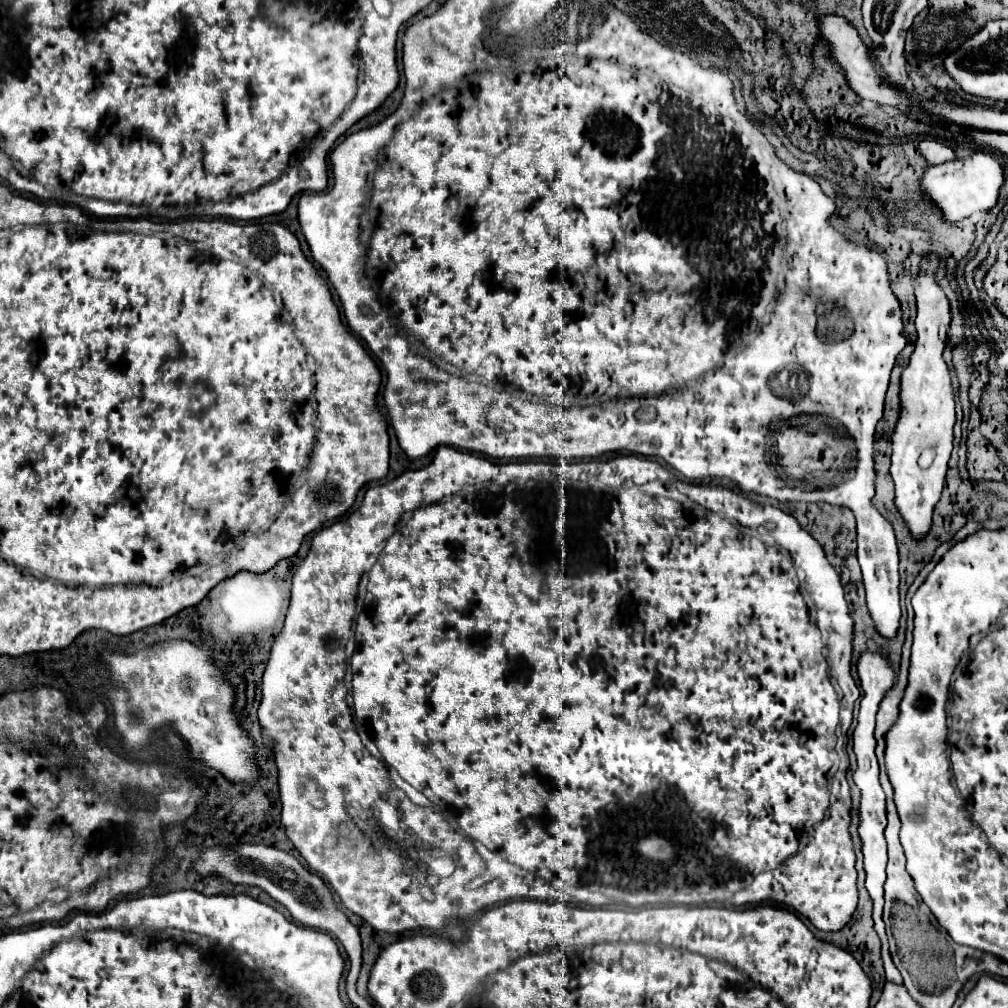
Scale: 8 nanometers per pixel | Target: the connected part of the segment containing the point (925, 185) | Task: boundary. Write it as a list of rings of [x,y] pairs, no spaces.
[[[976,151],[964,159],[952,159],[942,165],[926,167],[920,177],[920,191],[940,211],[944,221],[954,223],[972,213],[992,209],[998,199],[1002,183],[1004,183],[1004,173],[1000,159],[996,159],[990,153]]]

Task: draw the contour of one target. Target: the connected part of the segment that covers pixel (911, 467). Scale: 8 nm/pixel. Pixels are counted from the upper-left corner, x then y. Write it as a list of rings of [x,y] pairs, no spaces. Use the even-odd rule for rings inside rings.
[[[936,255],[924,257],[920,265],[920,275],[916,279],[916,303],[918,303],[918,317],[916,317],[916,331],[918,341],[916,349],[910,357],[910,365],[902,373],[902,413],[892,435],[892,467],[890,475],[896,485],[896,509],[902,515],[912,539],[920,541],[930,533],[932,527],[932,513],[936,503],[942,495],[944,475],[948,471],[948,459],[952,451],[952,427],[956,423],[954,417],[954,399],[952,399],[952,385],[950,373],[942,359],[942,351],[946,347],[946,337],[950,329],[950,303],[944,291],[934,281],[934,269],[938,265]],[[926,449],[934,449],[936,457],[930,469],[922,469],[918,465],[920,455]]]

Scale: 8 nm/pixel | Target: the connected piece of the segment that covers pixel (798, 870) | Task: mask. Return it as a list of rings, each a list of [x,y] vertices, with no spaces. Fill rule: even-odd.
[[[440,447],[440,449],[438,449],[438,451],[436,451],[436,457],[434,457],[434,461],[432,461],[432,463],[430,463],[430,465],[426,465],[426,467],[424,467],[424,469],[418,469],[418,471],[404,471],[404,473],[402,473],[402,475],[398,475],[398,477],[396,477],[396,479],[394,479],[394,481],[390,481],[390,483],[386,483],[386,485],[376,485],[376,487],[370,487],[370,489],[368,489],[368,491],[366,491],[366,493],[365,493],[365,495],[364,495],[364,501],[362,501],[362,504],[361,504],[361,506],[360,506],[360,507],[359,507],[359,508],[358,508],[358,510],[357,510],[357,511],[354,511],[354,512],[353,512],[353,513],[352,513],[352,514],[350,514],[350,515],[348,515],[348,517],[344,517],[344,518],[342,518],[342,519],[340,519],[340,520],[337,520],[337,521],[336,521],[336,523],[332,523],[332,525],[328,525],[328,527],[324,527],[324,529],[320,529],[320,531],[318,531],[318,533],[316,533],[316,535],[314,535],[314,539],[312,539],[312,547],[310,547],[310,551],[308,551],[308,555],[306,555],[306,559],[304,559],[304,561],[302,561],[302,563],[300,563],[300,567],[298,567],[298,569],[296,569],[296,573],[294,573],[294,575],[292,575],[292,599],[290,599],[290,609],[288,609],[288,615],[286,615],[286,623],[284,623],[284,629],[282,629],[282,633],[280,633],[280,635],[278,635],[278,637],[276,637],[276,641],[274,641],[274,645],[272,645],[272,653],[270,653],[270,659],[268,659],[268,665],[266,665],[266,671],[264,671],[264,677],[262,677],[262,703],[260,703],[260,707],[258,707],[258,719],[260,719],[260,727],[262,727],[262,737],[264,737],[264,739],[266,739],[266,741],[268,741],[268,743],[270,743],[270,747],[272,747],[272,753],[274,753],[274,761],[276,761],[276,767],[278,767],[278,773],[280,773],[280,775],[278,775],[278,777],[280,777],[280,783],[278,783],[278,787],[280,787],[280,801],[282,801],[282,823],[284,823],[284,827],[286,827],[286,835],[288,835],[288,839],[290,839],[290,841],[292,841],[292,845],[294,845],[294,847],[296,847],[296,849],[298,849],[298,853],[300,853],[300,855],[302,855],[302,857],[304,857],[304,861],[306,861],[306,863],[308,863],[308,865],[310,865],[310,869],[312,869],[312,871],[316,871],[316,873],[318,873],[318,875],[320,875],[320,877],[322,877],[322,879],[324,879],[324,881],[326,881],[326,883],[328,883],[328,885],[330,885],[330,887],[332,887],[332,889],[334,889],[334,891],[336,891],[336,893],[338,893],[338,895],[340,895],[340,899],[342,899],[342,905],[344,905],[344,907],[346,907],[346,909],[350,909],[350,911],[352,911],[352,913],[356,913],[356,915],[360,915],[360,917],[362,917],[362,919],[364,919],[364,921],[368,921],[368,923],[370,923],[370,925],[372,925],[372,927],[374,927],[374,929],[378,929],[378,931],[388,931],[388,933],[402,933],[402,931],[410,931],[410,929],[436,929],[436,931],[440,931],[440,929],[446,929],[446,927],[448,927],[448,925],[454,925],[454,927],[452,927],[452,929],[450,929],[450,931],[448,931],[448,935],[450,935],[450,939],[454,939],[454,941],[460,941],[460,939],[462,939],[462,937],[464,937],[464,929],[462,929],[462,921],[464,921],[464,919],[474,919],[474,917],[475,917],[475,916],[476,916],[476,915],[477,915],[477,914],[478,914],[478,913],[479,913],[479,912],[481,912],[481,911],[483,911],[483,910],[484,910],[484,908],[485,908],[485,909],[487,909],[487,908],[490,908],[490,907],[493,907],[493,906],[495,906],[495,905],[497,905],[497,904],[499,904],[499,903],[502,903],[502,901],[508,901],[508,899],[538,899],[538,901],[562,901],[562,903],[588,903],[588,905],[594,905],[594,907],[600,907],[600,905],[610,905],[610,903],[616,903],[616,901],[620,901],[620,903],[626,903],[626,905],[628,905],[628,907],[642,907],[642,905],[700,905],[700,903],[712,903],[712,901],[718,901],[718,903],[732,903],[732,905],[746,905],[746,903],[764,903],[764,901],[768,901],[768,903],[774,903],[774,901],[776,901],[776,905],[784,905],[784,907],[790,907],[790,909],[794,909],[794,911],[798,911],[798,913],[800,913],[800,915],[804,915],[804,917],[808,917],[808,919],[810,919],[810,923],[812,923],[812,925],[814,925],[814,927],[818,927],[818,929],[822,929],[822,931],[838,931],[838,929],[842,929],[842,927],[844,927],[844,925],[846,925],[846,923],[848,923],[848,921],[850,921],[850,917],[852,917],[852,913],[854,913],[854,909],[856,909],[856,903],[858,903],[858,893],[856,893],[856,869],[854,869],[854,861],[856,861],[856,855],[854,855],[854,851],[852,851],[852,841],[850,841],[850,833],[848,833],[848,825],[850,825],[850,793],[848,793],[848,786],[849,786],[849,784],[848,784],[848,781],[847,781],[847,778],[846,778],[846,775],[847,775],[847,771],[848,771],[848,769],[847,769],[847,770],[846,770],[846,771],[841,771],[841,770],[840,770],[840,767],[839,767],[839,769],[838,769],[838,771],[837,771],[837,772],[836,772],[836,767],[838,767],[838,765],[849,765],[849,761],[848,761],[848,754],[847,754],[847,752],[846,752],[846,743],[847,743],[847,741],[846,741],[846,738],[847,738],[847,734],[846,734],[846,735],[845,735],[845,734],[844,734],[844,731],[848,731],[848,730],[849,730],[849,728],[850,728],[850,726],[851,726],[851,723],[852,723],[852,722],[853,722],[853,707],[854,707],[854,701],[856,701],[856,700],[858,700],[858,699],[859,699],[859,698],[860,698],[860,690],[859,690],[859,688],[858,688],[858,686],[857,686],[857,684],[856,684],[856,681],[854,681],[854,679],[853,679],[853,677],[852,677],[852,673],[850,673],[850,672],[851,672],[851,669],[852,669],[852,663],[851,663],[851,661],[852,661],[852,639],[854,639],[854,619],[852,619],[852,617],[850,617],[850,611],[848,611],[848,603],[846,603],[846,599],[844,599],[844,591],[842,591],[842,585],[840,585],[840,575],[838,575],[838,573],[836,573],[836,569],[834,569],[834,567],[832,567],[832,565],[830,565],[830,563],[828,563],[828,559],[826,559],[826,555],[824,555],[824,549],[822,549],[822,547],[812,547],[812,543],[818,543],[818,541],[816,541],[816,539],[814,539],[814,537],[812,537],[812,535],[810,535],[810,533],[808,533],[808,531],[804,531],[804,529],[802,529],[802,527],[800,527],[800,523],[798,523],[798,521],[796,521],[796,519],[794,519],[794,517],[792,517],[792,515],[788,515],[788,513],[784,513],[784,511],[782,511],[782,509],[778,509],[778,507],[774,507],[774,505],[770,505],[770,503],[762,503],[762,501],[758,501],[758,499],[754,499],[754,497],[750,497],[750,495],[748,495],[748,493],[742,493],[742,491],[734,491],[734,489],[730,489],[730,487],[724,487],[724,485],[702,485],[702,483],[686,483],[686,481],[676,481],[676,483],[672,483],[672,485],[670,485],[670,475],[668,475],[668,479],[666,479],[666,481],[662,481],[662,479],[660,479],[660,469],[654,469],[654,465],[656,465],[656,463],[654,463],[654,461],[652,461],[652,459],[640,459],[640,457],[636,457],[636,455],[620,455],[620,457],[614,457],[614,459],[608,459],[608,461],[578,461],[578,463],[550,463],[550,462],[544,462],[544,461],[540,461],[540,462],[518,462],[518,463],[506,463],[506,464],[497,464],[497,463],[495,463],[495,462],[491,462],[491,461],[489,461],[489,460],[488,460],[488,459],[486,459],[486,458],[485,458],[485,457],[483,457],[483,456],[481,456],[481,455],[477,455],[477,454],[473,454],[473,453],[469,453],[469,452],[460,452],[460,451],[457,451],[457,450],[455,450],[455,449],[454,449],[454,448],[452,448],[452,447]],[[468,483],[482,483],[482,485],[480,485],[480,489],[478,489],[478,491],[482,491],[482,493],[466,493],[466,495],[456,495],[456,497],[452,497],[452,499],[448,499],[448,501],[446,501],[446,503],[444,503],[444,501],[441,501],[441,500],[442,500],[442,499],[444,499],[444,498],[445,498],[445,497],[446,497],[446,498],[447,498],[447,497],[450,497],[450,496],[452,496],[452,495],[454,495],[454,493],[458,493],[458,491],[460,491],[460,489],[462,489],[462,487],[464,487],[464,485],[468,485]],[[406,511],[414,511],[414,515],[412,515],[412,517],[410,517],[410,521],[406,521],[406,525],[404,525],[404,527],[402,527],[402,529],[398,529],[398,524],[399,524],[399,523],[400,523],[400,522],[401,522],[401,519],[400,519],[400,515],[402,515],[402,514],[404,514],[404,513],[405,513],[405,512],[406,512]],[[370,567],[372,567],[372,571],[370,571],[370,581],[368,581],[368,593],[366,593],[366,597],[368,597],[368,601],[366,601],[366,603],[363,603],[363,602],[362,602],[362,601],[361,601],[361,600],[358,600],[358,599],[357,599],[357,592],[358,592],[358,584],[359,584],[359,583],[360,583],[360,582],[361,582],[361,578],[362,578],[362,576],[363,576],[363,574],[364,574],[364,573],[365,573],[365,572],[366,572],[366,571],[367,571],[367,570],[368,570],[368,569],[369,569],[369,568],[370,568]],[[836,735],[837,735],[837,738],[839,738],[839,737],[841,737],[841,736],[842,736],[842,735],[843,735],[843,737],[844,737],[844,738],[845,738],[845,740],[843,740],[843,741],[837,741],[837,744],[836,744]],[[780,737],[782,737],[782,739],[784,739],[784,741],[786,741],[786,743],[784,743],[784,745],[780,745],[780,743],[778,743],[778,741],[780,741]],[[310,759],[312,759],[312,763],[314,763],[314,767],[316,767],[316,769],[314,769],[314,771],[312,771],[312,769],[310,769]],[[760,873],[770,873],[770,875],[772,875],[772,879],[770,879],[770,885],[766,885],[766,883],[764,883],[764,881],[762,881],[762,883],[760,883],[760,881],[756,881],[756,879],[754,879],[754,877],[756,877],[756,875],[760,875]]]

